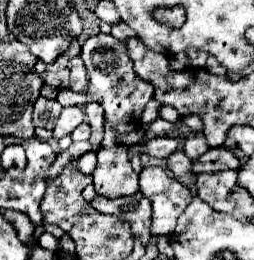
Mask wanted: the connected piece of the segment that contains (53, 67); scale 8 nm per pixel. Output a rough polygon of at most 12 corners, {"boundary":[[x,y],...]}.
{"boundary":[[74,38],[54,64],[36,62],[36,72],[52,88],[68,88],[68,60],[80,54]]}

